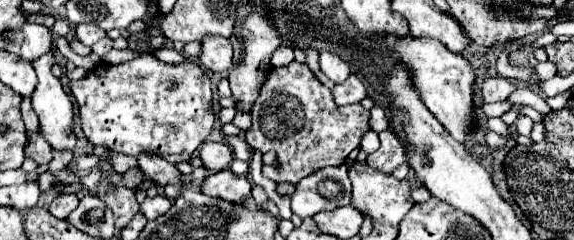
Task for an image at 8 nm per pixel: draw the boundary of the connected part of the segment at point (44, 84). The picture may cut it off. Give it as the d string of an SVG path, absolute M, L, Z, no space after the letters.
M47 53L43 57L39 57L37 61L33 61L33 67L37 71L37 89L33 91L33 109L39 117L39 125L41 125L41 135L45 137L45 141L49 141L49 145L53 149L67 149L67 151L73 151L77 147L77 135L73 131L75 127L75 115L73 115L73 103L69 99L69 95L63 91L61 87L61 81L57 77L51 75L51 67L55 63L55 55L53 53Z

